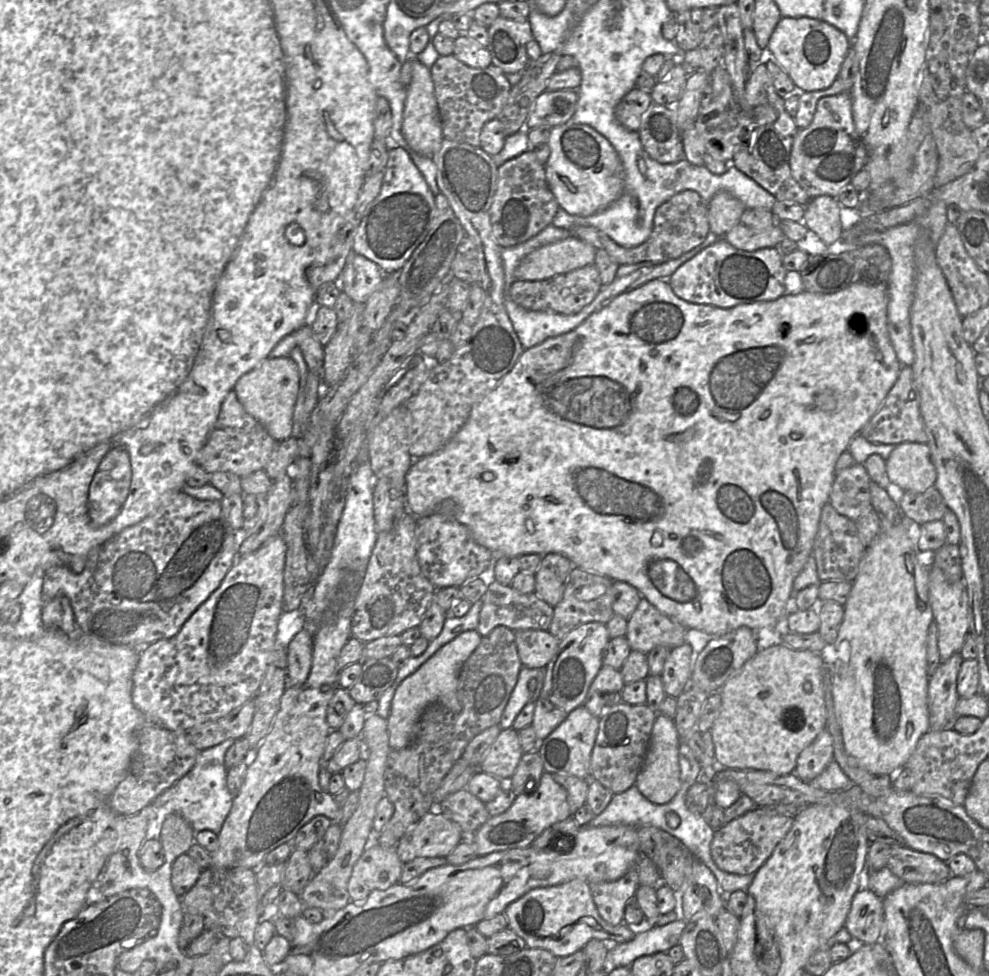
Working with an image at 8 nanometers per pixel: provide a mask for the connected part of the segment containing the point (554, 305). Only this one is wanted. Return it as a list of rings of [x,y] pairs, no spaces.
[[[593,263],[545,280],[516,280],[511,286],[511,298],[517,305],[528,311],[547,311],[571,315],[580,312],[589,305],[601,289],[599,271]]]

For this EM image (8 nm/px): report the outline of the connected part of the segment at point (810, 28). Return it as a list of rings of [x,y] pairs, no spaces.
[[[781,17],[767,45],[770,54],[790,77],[797,91],[818,91],[837,79],[851,41],[836,27],[808,17]]]

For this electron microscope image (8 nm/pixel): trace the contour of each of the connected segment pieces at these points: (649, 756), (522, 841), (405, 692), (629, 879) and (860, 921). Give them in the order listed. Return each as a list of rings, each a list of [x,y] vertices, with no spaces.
[[[658,714],[652,729],[650,745],[635,785],[652,803],[666,804],[671,801],[681,788],[679,748],[680,739],[674,720]]]
[[[544,772],[537,790],[532,794],[519,794],[513,804],[504,813],[491,816],[469,838],[476,844],[478,855],[515,848],[525,848],[553,824],[572,817],[567,800],[567,791],[557,783],[552,774]]]
[[[476,630],[462,632],[442,646],[400,683],[393,696],[390,714],[387,718],[390,749],[402,749],[412,743],[416,736],[418,721],[427,706],[441,704],[453,713],[461,711],[461,703],[457,697],[458,675],[464,662],[479,645],[481,638],[482,636]]]
[[[637,867],[615,881],[589,883],[600,916],[613,926],[624,923],[625,907],[639,886]]]
[[[867,887],[854,895],[844,925],[855,944],[873,944],[884,934],[883,900]]]

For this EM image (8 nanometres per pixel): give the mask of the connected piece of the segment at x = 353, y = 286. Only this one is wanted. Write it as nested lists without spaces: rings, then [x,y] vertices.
[[[351,252],[339,278],[340,289],[354,303],[366,303],[385,276],[377,264],[362,255]]]

